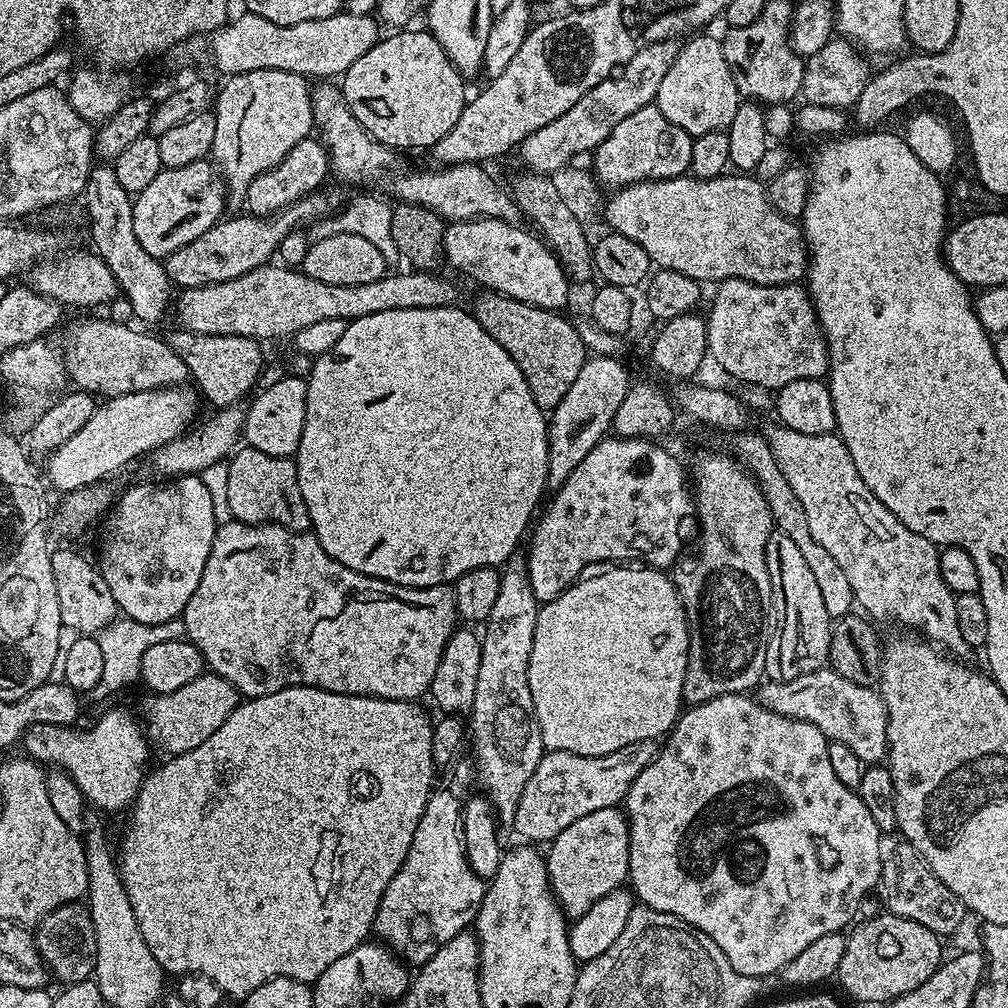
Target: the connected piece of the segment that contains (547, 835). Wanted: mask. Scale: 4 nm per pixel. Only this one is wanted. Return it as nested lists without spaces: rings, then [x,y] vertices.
[[[654,740],[634,742],[630,746],[622,746],[622,750],[601,756],[545,751],[534,774],[528,776],[526,786],[520,790],[514,829],[518,835],[528,839],[525,841],[551,842],[555,836],[562,834],[562,830],[566,830],[566,826],[570,826],[570,822],[578,822],[578,818],[594,814],[594,810],[617,807],[630,790],[634,778],[650,766],[657,751],[658,744]]]

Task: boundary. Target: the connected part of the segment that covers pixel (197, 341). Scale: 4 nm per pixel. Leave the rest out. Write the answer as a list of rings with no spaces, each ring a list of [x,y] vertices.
[[[176,328],[175,331],[168,334],[166,339],[168,345],[183,362],[189,373],[191,381],[195,384],[197,391],[212,404],[211,407],[222,409],[233,407],[245,398],[255,389],[254,384],[257,382],[264,364],[264,356],[262,354],[261,343],[249,336],[240,335],[199,335],[188,329]]]

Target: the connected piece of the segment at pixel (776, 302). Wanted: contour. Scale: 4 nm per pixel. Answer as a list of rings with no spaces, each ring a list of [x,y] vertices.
[[[730,278],[719,281],[715,288],[712,309],[706,312],[708,356],[716,359],[722,371],[729,372],[734,379],[744,384],[771,390],[786,386],[786,382],[798,382],[798,378],[824,380],[827,377],[828,347],[824,341],[824,331],[820,329],[811,296],[799,283],[762,286],[742,278]]]

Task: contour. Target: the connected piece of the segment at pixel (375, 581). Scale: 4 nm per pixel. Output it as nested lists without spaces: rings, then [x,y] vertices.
[[[232,520],[229,524],[221,524],[214,534],[214,546],[210,546],[210,558],[206,558],[206,570],[202,570],[202,578],[198,582],[198,590],[190,594],[190,602],[184,607],[184,635],[202,654],[205,665],[218,673],[226,682],[236,687],[241,697],[251,698],[274,694],[283,688],[321,688],[327,692],[337,692],[347,696],[377,696],[383,700],[415,700],[427,693],[432,686],[434,670],[438,670],[438,662],[442,660],[442,650],[446,650],[446,642],[450,642],[452,633],[457,631],[456,594],[447,584],[430,586],[429,588],[407,588],[391,584],[378,578],[370,578],[366,574],[358,574],[358,570],[350,570],[350,566],[342,566],[318,542],[311,531],[291,532],[277,524],[243,524],[240,520]]]

